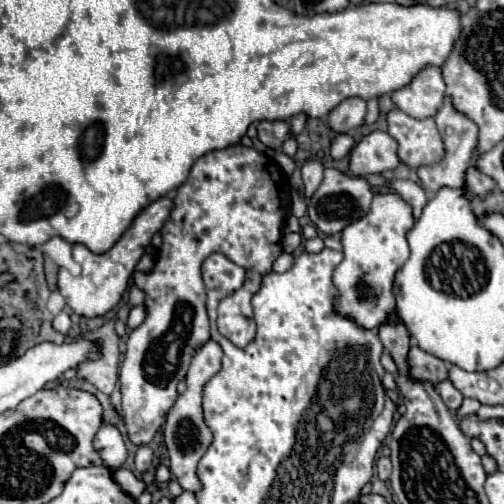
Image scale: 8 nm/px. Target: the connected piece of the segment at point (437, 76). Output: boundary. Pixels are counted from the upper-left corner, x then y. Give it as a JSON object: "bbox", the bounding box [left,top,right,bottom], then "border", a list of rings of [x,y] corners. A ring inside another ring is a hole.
{"bbox":[393,67,445,119],"border":[[[425,67],[419,71],[413,81],[397,91],[393,91],[393,103],[407,115],[415,119],[433,117],[443,105],[445,83],[439,67]]]}

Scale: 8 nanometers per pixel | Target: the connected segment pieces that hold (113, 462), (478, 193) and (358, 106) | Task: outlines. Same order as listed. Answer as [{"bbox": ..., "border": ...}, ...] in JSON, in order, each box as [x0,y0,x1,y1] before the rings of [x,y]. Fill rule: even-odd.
[{"bbox":[93,423,127,469],"border":[[[103,423],[95,435],[93,445],[109,469],[119,469],[123,465],[123,461],[127,457],[127,449],[125,449],[123,435],[119,433],[119,429],[115,425]]]},{"bbox":[465,167,493,197],"border":[[[475,167],[467,169],[467,179],[465,179],[465,189],[469,197],[483,197],[493,189],[493,179],[479,173]]]},{"bbox":[325,97,367,133],"border":[[[349,97],[329,113],[325,123],[333,133],[349,133],[351,129],[363,125],[365,111],[367,111],[365,99]]]}]

